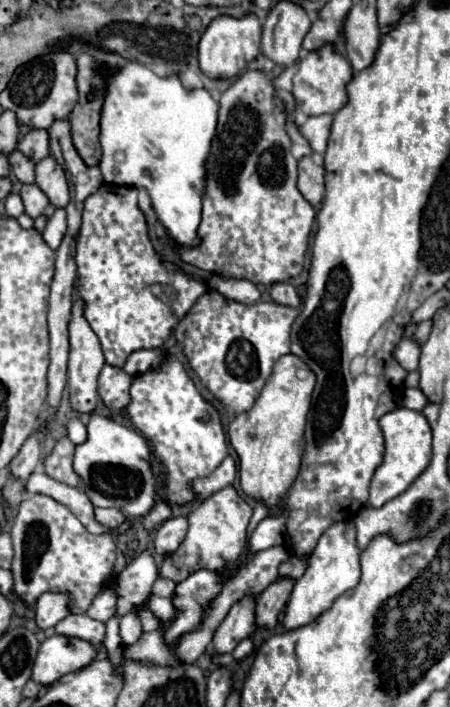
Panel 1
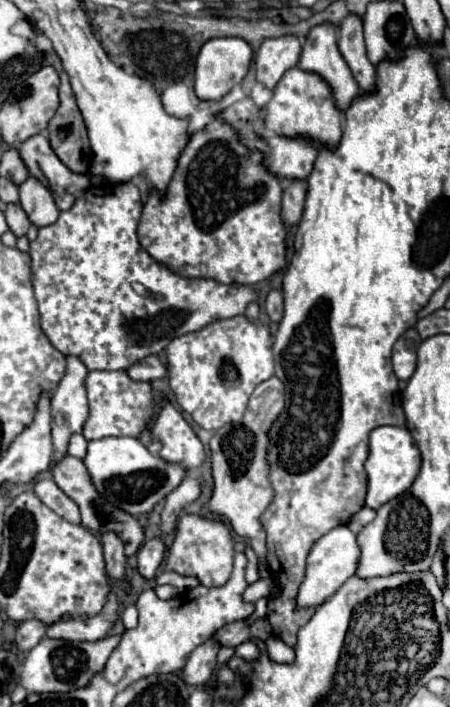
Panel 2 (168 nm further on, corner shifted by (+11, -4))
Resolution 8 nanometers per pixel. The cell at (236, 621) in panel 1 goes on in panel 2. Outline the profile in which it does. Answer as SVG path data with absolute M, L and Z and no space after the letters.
M209 639L207 643L199 645L191 653L191 657L187 659L187 665L181 671L181 679L185 681L185 685L201 687L209 681L209 677L217 669L217 651L219 651L219 645L215 645L215 641Z

